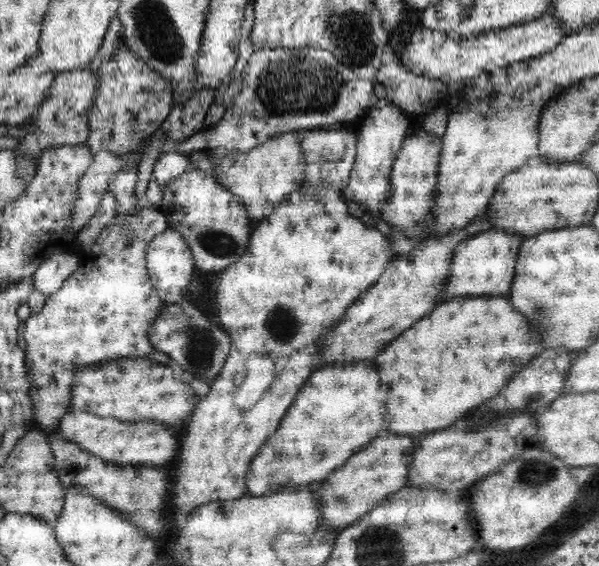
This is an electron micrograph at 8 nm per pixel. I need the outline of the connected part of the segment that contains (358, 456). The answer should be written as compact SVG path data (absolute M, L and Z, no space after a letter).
M408 434L377 436L362 446L343 466L334 470L318 490L318 494L322 494L322 514L326 528L339 532L346 529L373 510L381 500L407 486L412 454L419 439Z

